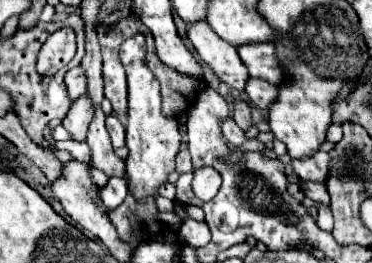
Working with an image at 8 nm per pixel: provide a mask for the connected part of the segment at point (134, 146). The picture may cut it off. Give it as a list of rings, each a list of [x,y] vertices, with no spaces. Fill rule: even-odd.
[[[134,35],[120,45],[120,61],[128,75],[128,125],[126,125],[126,145],[130,155],[126,159],[128,193],[134,193],[138,201],[146,197],[158,197],[158,187],[166,183],[168,175],[174,171],[174,159],[180,151],[180,131],[178,119],[162,117],[160,113],[160,83],[156,75],[146,65],[146,39],[144,35]]]

